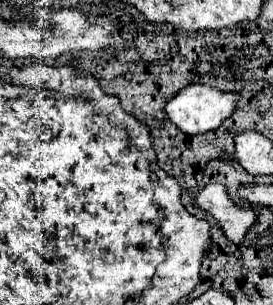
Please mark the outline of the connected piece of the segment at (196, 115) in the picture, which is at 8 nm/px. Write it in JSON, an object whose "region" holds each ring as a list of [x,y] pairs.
{"region":[[[188,85],[184,87],[174,99],[166,103],[166,115],[168,119],[178,125],[186,135],[198,135],[206,131],[218,129],[226,117],[232,117],[232,113],[238,109],[238,93],[236,91],[220,91],[210,85]]]}

